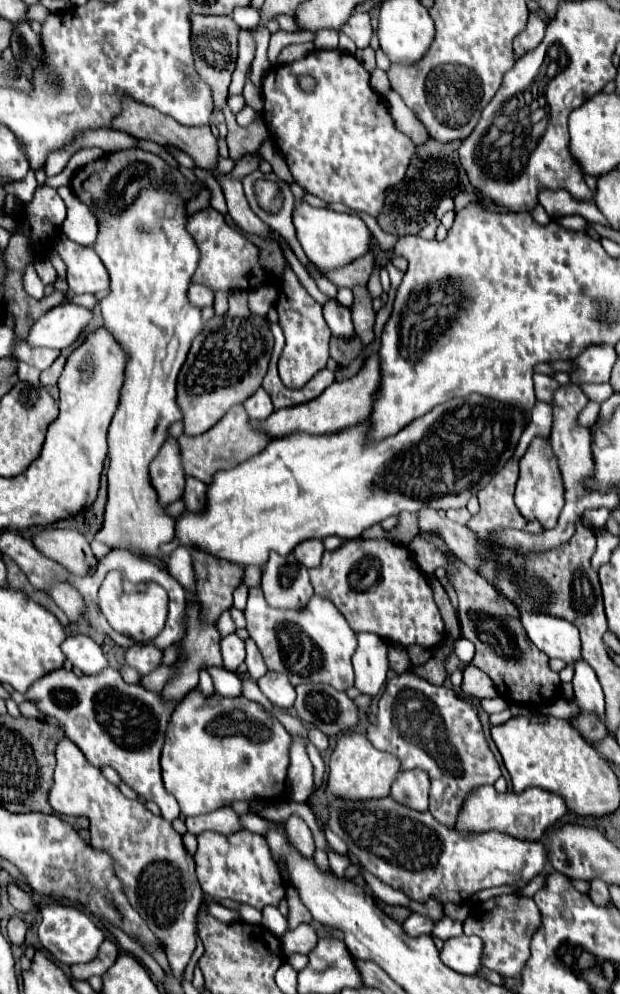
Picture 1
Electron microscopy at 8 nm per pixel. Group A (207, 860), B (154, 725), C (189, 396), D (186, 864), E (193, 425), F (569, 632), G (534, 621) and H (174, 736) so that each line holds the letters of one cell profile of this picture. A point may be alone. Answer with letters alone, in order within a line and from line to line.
A
B
C E
D
F G
H

